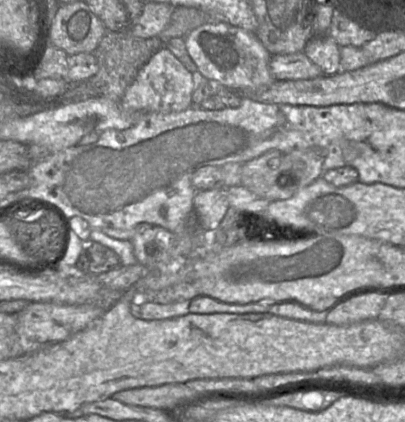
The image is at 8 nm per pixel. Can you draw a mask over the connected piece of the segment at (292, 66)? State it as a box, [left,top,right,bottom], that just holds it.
[269,53,323,81]

